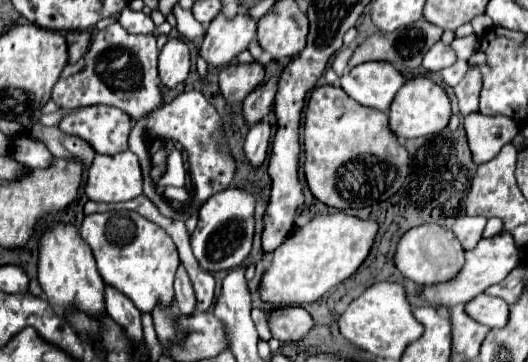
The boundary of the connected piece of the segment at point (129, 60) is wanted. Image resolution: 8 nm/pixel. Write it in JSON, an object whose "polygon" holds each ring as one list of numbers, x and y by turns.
{"polygon":[[115,22,95,34,89,50,79,62,65,66,53,88,53,102,61,108,109,104,123,108,133,120,141,120,147,112,151,112,151,108,163,104,157,56,159,50,155,36,133,36]]}

